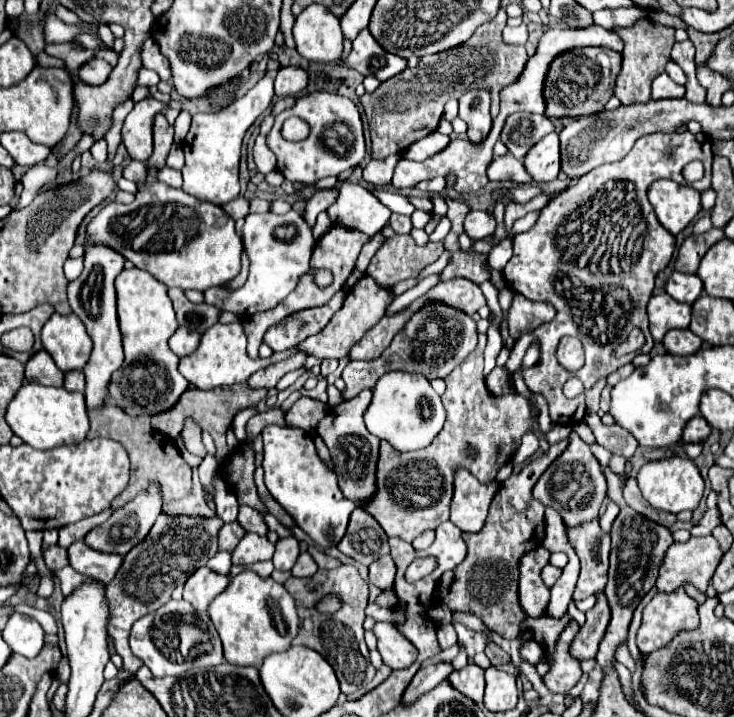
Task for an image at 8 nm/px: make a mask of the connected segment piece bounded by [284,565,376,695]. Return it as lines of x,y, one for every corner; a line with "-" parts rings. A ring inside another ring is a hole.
340,565
330,571
320,569
316,571
316,575
306,579
290,577
284,583
284,587
296,599
296,609
300,617
300,633
294,639
294,645
304,645
318,651
336,671
344,695
354,693
362,689
366,683
370,683
376,675
376,669
370,663
368,649
364,643
364,629
362,629
366,617
364,609
368,603
368,583
362,581
356,567
-
330,595
336,595
340,599
340,609
334,613
320,613
316,605
320,603
320,599
326,599

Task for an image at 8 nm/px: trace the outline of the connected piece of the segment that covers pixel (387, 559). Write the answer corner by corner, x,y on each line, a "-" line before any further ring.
384,555
380,559
376,559
370,567
368,567
368,577
370,583
376,585
378,589
390,589
394,585
394,577
396,577
396,565
394,559
390,555

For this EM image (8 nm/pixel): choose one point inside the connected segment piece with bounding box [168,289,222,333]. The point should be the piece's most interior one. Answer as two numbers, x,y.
197,316

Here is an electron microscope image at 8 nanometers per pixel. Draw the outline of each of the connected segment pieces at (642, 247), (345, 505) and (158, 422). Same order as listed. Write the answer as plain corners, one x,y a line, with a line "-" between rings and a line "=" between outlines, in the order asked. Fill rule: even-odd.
678,133
678,135
644,135
636,141
632,151
618,163
592,169
588,181
562,191
552,203
548,203
532,229
514,237
514,255
502,269
508,285
534,301
548,301
556,307
558,315
552,323
544,323
532,333
524,333
506,363
510,373
522,363
526,349
532,343
540,343
540,361
524,371
524,381
532,393
542,393
548,399
550,419
560,425
576,425
584,421
584,395
574,399
564,397
562,385
570,377
578,377
584,389
592,389
600,379
612,373
612,351
622,343
634,327
640,327
646,335
646,343
640,353
650,353
654,347
648,331
646,303
652,297
654,279
672,259
676,239
656,219
646,191
656,179
672,179
680,185
688,185
682,177
682,167
694,159
700,159
706,173
700,181
692,183
696,191
710,189
712,179
712,149
708,135
704,133
-
670,151
666,157
664,153
-
574,239
594,239
586,253
574,255
-
610,289
618,289
628,299
618,301
608,295
-
564,335
574,335
584,343
586,363
578,373
566,371
556,363
556,345
=
266,425
264,437
264,483
272,497
294,517
296,525
304,529
318,545
336,545
346,531
348,517
354,511
354,503
344,499
338,489
334,469
330,469
316,453
312,437
296,427
=
238,383
238,385
232,385
232,387
216,387
212,391
200,391
196,387
190,387
182,397
180,397
180,403
172,409
172,411
166,411
164,415
156,415
152,417
152,427
156,431
160,431
162,435
168,435
168,437
176,437
178,433
182,433
184,429
184,423
186,419
192,419
202,431
208,431
216,443
216,449
222,451
224,455
216,455
218,461
222,461
230,451
226,447
226,429
232,425
232,419
234,415
240,411
240,409
246,409
246,407
252,407
252,405
258,405
262,399
266,397
266,389
252,389
248,387
248,383

